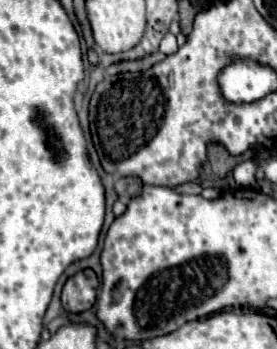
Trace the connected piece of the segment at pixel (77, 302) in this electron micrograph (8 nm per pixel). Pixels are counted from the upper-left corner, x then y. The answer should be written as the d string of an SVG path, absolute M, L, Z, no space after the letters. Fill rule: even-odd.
M93 270L77 272L63 286L63 294L61 294L63 308L71 314L81 314L89 310L95 304L97 288L99 288L99 278Z

